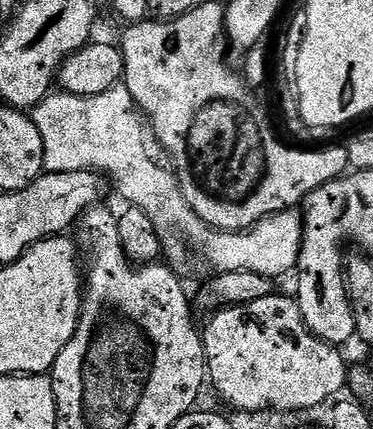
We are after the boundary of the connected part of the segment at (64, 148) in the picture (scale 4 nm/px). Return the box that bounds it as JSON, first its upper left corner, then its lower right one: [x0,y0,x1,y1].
[30,84,304,280]

